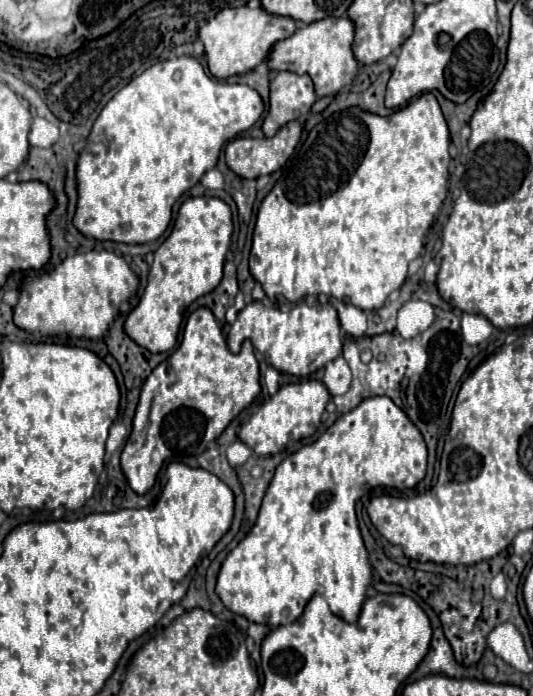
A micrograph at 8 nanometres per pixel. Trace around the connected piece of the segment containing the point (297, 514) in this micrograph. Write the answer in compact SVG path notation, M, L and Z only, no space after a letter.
M387 396L365 398L357 408L339 416L315 442L301 446L275 468L255 526L221 564L219 586L215 586L221 602L251 622L275 628L295 622L309 598L321 594L329 602L333 614L347 622L357 622L367 586L371 584L371 566L357 526L355 504L363 490L371 486L413 488L423 480L425 468L427 446L409 416Z

